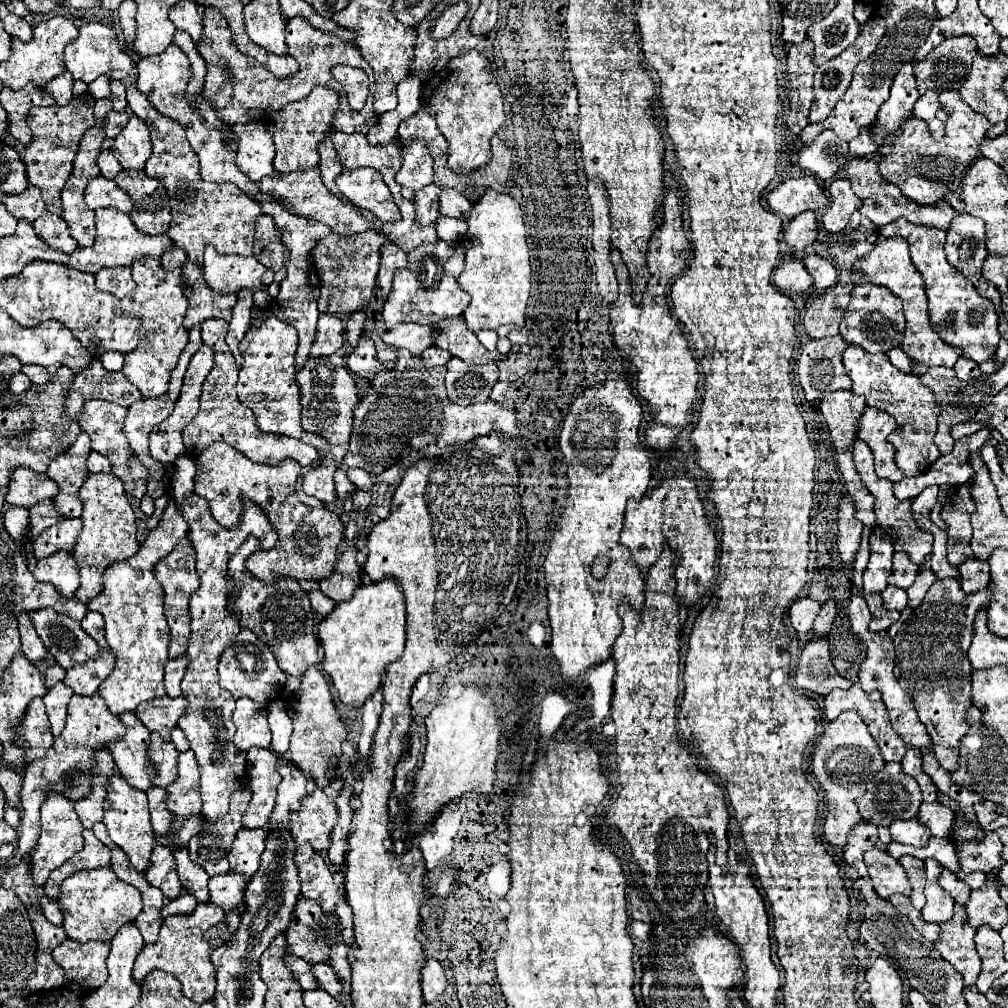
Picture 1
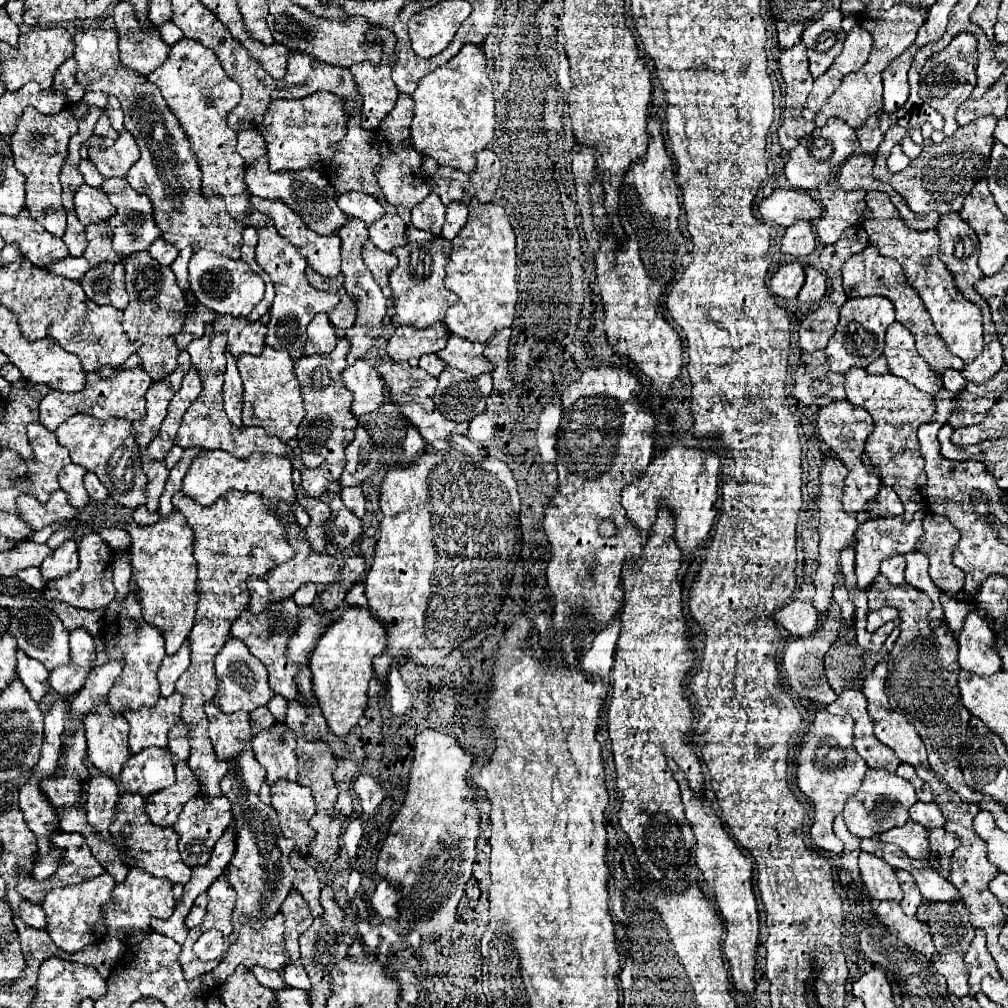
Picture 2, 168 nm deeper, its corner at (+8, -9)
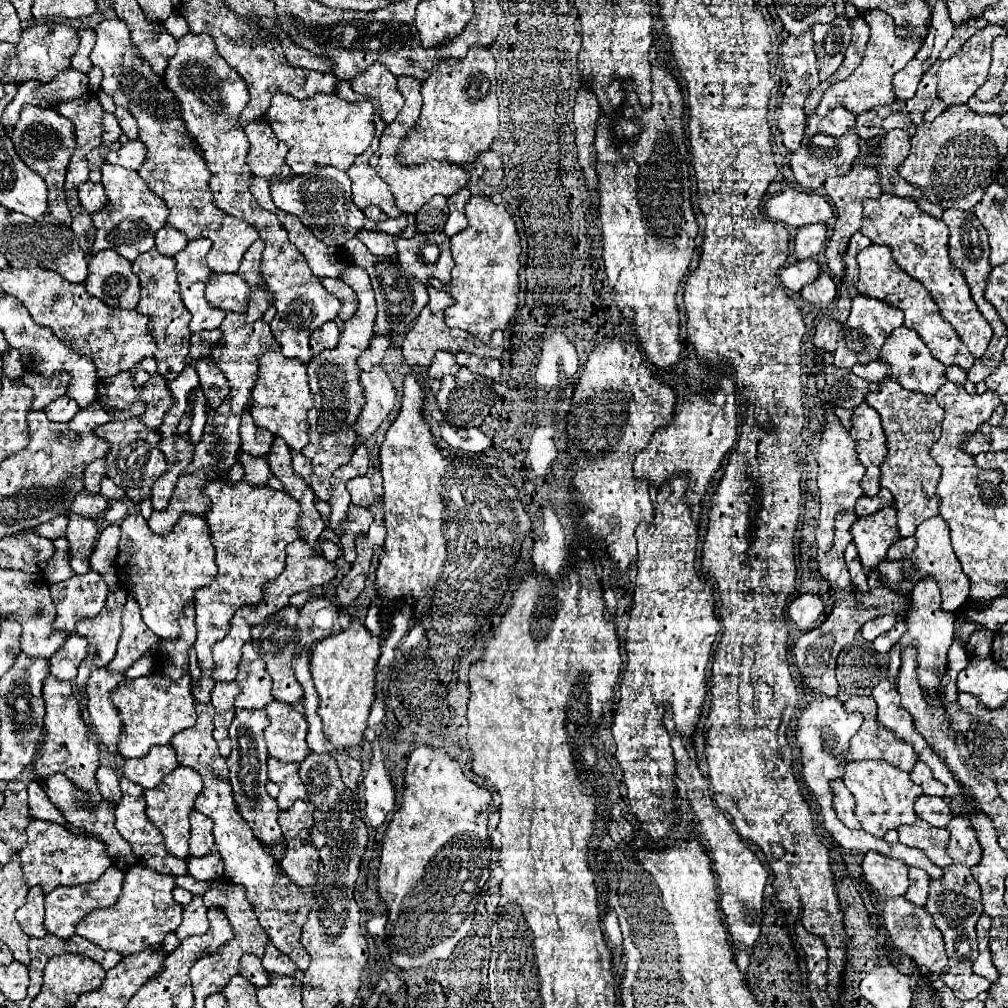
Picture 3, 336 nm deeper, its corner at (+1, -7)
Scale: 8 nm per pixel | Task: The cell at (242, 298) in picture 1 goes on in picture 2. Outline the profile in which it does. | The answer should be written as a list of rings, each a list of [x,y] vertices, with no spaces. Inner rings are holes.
[[[226,352],[226,372],[224,372],[224,408],[230,418],[230,422],[238,428],[244,428],[242,424],[242,380],[236,368],[236,358]]]

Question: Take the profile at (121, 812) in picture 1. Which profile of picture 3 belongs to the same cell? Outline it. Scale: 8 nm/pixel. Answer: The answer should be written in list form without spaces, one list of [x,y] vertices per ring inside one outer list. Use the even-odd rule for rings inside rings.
[[[99,766],[97,774],[97,786],[99,786],[99,794],[103,796],[103,800],[119,804],[121,800],[121,790],[119,790],[119,780],[115,776],[115,770],[109,766]]]

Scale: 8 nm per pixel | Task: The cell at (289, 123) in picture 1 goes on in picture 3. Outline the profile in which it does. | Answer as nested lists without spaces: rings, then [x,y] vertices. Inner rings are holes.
[[[275,94],[267,118],[275,136],[289,146],[285,162],[293,174],[307,174],[317,166],[347,170],[373,140],[373,106],[369,100],[351,104],[337,94],[317,94],[307,100]]]

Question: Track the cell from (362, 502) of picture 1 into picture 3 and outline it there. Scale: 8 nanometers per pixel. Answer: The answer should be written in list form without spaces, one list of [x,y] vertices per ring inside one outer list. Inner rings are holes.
[[[359,476],[359,478],[349,480],[347,490],[351,494],[351,502],[355,506],[361,506],[361,508],[369,508],[369,504],[375,498],[373,496],[373,490],[371,490],[371,480],[367,476]]]

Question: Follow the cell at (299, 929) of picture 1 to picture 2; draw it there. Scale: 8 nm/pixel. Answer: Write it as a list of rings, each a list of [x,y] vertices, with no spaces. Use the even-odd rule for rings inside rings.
[[[278,912],[276,916],[262,920],[262,922],[246,922],[246,926],[242,926],[238,942],[234,942],[228,950],[228,954],[222,958],[222,962],[208,974],[204,974],[202,984],[208,990],[216,990],[220,984],[226,982],[226,978],[236,970],[236,966],[264,966],[268,970],[282,970],[286,964],[290,962],[290,958],[284,954],[284,916]]]

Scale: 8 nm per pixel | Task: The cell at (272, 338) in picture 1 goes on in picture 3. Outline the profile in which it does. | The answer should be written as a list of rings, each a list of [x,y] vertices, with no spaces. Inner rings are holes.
[[[265,352],[259,356],[257,382],[253,386],[253,404],[251,416],[261,426],[281,436],[289,448],[301,450],[307,444],[307,412],[313,408],[313,394],[307,384],[307,366],[301,360],[289,360],[281,352]]]

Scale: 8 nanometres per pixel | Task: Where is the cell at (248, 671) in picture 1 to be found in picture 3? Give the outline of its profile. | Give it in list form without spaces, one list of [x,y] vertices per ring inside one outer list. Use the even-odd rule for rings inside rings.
[[[249,642],[243,646],[243,656],[237,668],[235,682],[241,688],[241,694],[235,698],[235,708],[255,710],[265,708],[269,702],[273,702],[271,676],[265,668],[263,658],[253,650]]]

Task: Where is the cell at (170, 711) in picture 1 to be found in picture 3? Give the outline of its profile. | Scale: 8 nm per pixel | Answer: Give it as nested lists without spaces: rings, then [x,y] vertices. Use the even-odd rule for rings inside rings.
[[[151,674],[143,678],[129,680],[117,690],[113,690],[113,704],[123,716],[123,736],[119,740],[119,752],[123,758],[141,758],[155,744],[171,744],[173,736],[197,720],[195,700],[189,690],[191,676],[183,676],[177,682],[171,682],[163,674]]]

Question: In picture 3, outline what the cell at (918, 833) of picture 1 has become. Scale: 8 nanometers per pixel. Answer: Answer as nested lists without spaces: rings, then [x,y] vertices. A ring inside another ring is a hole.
[[[915,820],[909,826],[899,826],[897,832],[899,832],[901,844],[921,848],[933,864],[937,864],[941,868],[945,864],[949,864],[949,854],[945,850],[949,832],[945,832],[945,828],[935,828],[923,820]]]

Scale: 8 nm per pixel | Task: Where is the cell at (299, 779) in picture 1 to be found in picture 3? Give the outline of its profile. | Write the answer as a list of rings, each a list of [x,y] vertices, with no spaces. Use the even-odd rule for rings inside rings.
[[[273,702],[265,710],[271,718],[271,724],[263,732],[269,756],[279,762],[301,764],[309,754],[305,742],[307,722],[303,714],[299,714],[293,706],[285,702]]]

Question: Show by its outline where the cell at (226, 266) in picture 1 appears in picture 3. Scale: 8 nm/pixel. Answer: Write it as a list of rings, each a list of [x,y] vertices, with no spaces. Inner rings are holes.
[[[213,272],[205,286],[205,296],[219,310],[243,314],[251,302],[251,286],[235,272]]]

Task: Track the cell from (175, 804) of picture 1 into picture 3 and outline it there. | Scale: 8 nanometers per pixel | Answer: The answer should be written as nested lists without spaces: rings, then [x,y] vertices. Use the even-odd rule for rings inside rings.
[[[179,766],[169,774],[157,788],[145,790],[145,800],[147,800],[147,818],[161,830],[165,836],[165,848],[175,854],[177,858],[187,858],[189,856],[189,812],[195,806],[195,798],[199,796],[203,788],[201,774],[193,772],[193,768]]]

